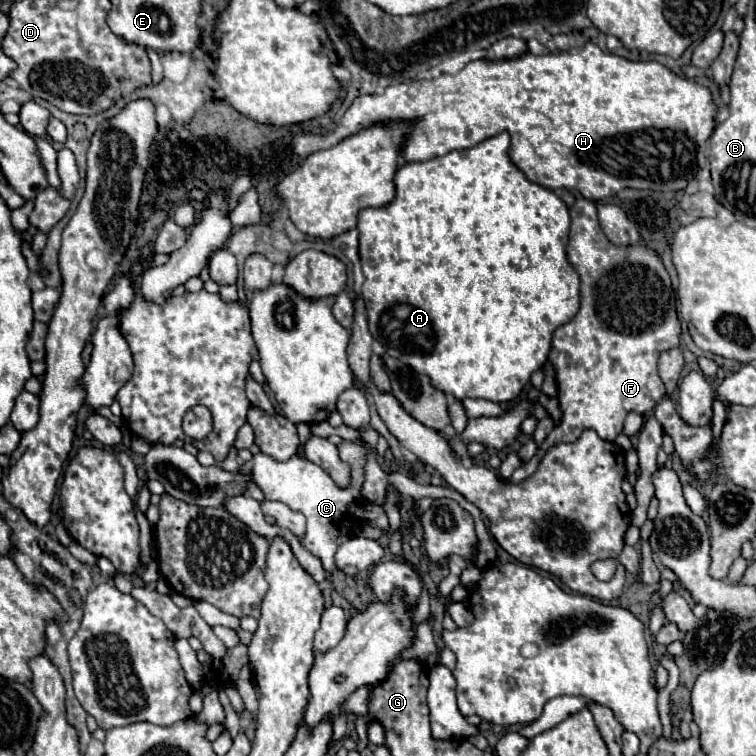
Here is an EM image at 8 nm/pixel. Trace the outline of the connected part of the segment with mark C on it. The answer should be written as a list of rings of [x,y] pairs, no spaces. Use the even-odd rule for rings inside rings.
[[[342,442],[338,446],[338,450],[340,450],[340,458],[352,466],[352,482],[344,490],[334,484],[334,480],[330,478],[328,472],[324,472],[322,468],[318,468],[316,464],[312,464],[310,460],[300,458],[300,456],[292,456],[288,462],[276,462],[268,454],[260,452],[240,468],[242,472],[252,472],[252,476],[254,476],[258,488],[264,492],[266,500],[280,500],[306,516],[306,532],[300,539],[300,543],[308,552],[312,552],[316,558],[322,560],[324,568],[328,572],[336,572],[334,554],[336,554],[338,546],[344,540],[352,538],[352,516],[348,514],[348,504],[358,502],[358,498],[360,498],[360,488],[364,484],[362,466],[366,460],[364,446],[358,442]]]

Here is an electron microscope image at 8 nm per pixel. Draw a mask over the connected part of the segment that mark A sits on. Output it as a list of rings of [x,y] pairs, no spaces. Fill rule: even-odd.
[[[500,132],[476,144],[474,148],[452,150],[446,156],[438,156],[426,162],[404,164],[394,174],[394,186],[396,186],[394,200],[380,208],[364,208],[358,214],[360,260],[362,260],[362,272],[366,276],[362,298],[366,302],[366,314],[372,336],[386,348],[390,356],[408,364],[416,372],[426,374],[434,382],[434,388],[458,400],[484,398],[492,402],[512,402],[514,398],[518,398],[524,386],[530,382],[532,372],[540,370],[542,364],[546,362],[552,332],[558,326],[572,320],[580,308],[580,292],[578,292],[580,278],[566,258],[566,244],[570,230],[568,208],[552,190],[546,190],[526,180],[526,176],[510,160],[508,148],[510,148],[510,134]]]

